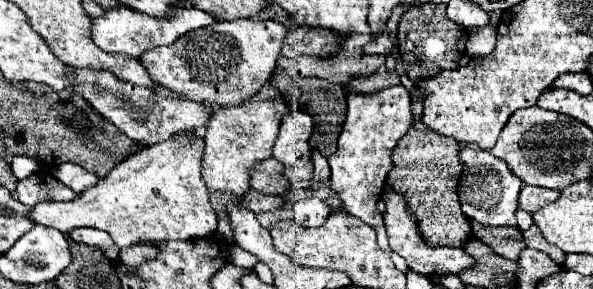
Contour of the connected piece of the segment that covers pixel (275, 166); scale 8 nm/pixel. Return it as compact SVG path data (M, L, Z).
M268 158L262 160L254 166L254 172L250 176L250 188L258 190L260 194L276 194L276 196L284 196L288 192L288 182L282 174L282 164L278 164L278 160Z

